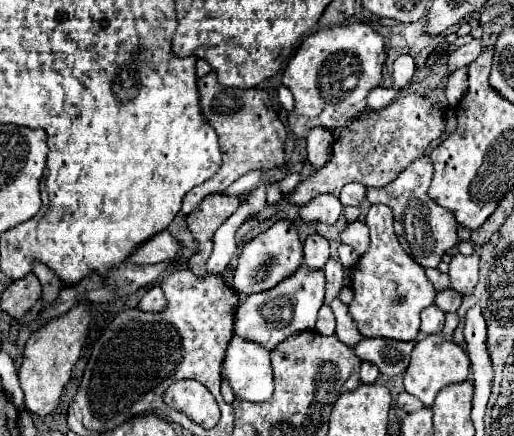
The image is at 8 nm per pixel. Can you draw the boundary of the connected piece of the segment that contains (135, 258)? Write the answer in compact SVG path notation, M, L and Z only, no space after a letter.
M163 231L143 243L131 257L129 263L163 263L163 261L173 261L175 255L181 249L181 241L173 237L169 231Z

